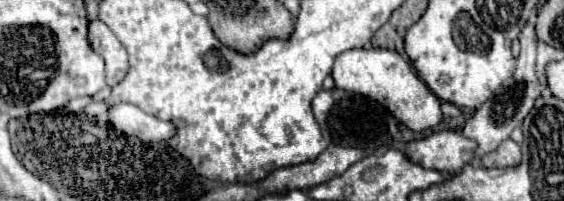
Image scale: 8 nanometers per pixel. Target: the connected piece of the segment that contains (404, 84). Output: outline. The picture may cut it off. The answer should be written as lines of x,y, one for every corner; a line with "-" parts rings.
349,49
335,59
333,65
335,87
343,91
353,91
365,97
375,99
383,107
387,107
403,125
413,131
423,131
427,127
435,127
441,121
441,101
433,95
433,91
415,75
415,69
397,53
389,49

